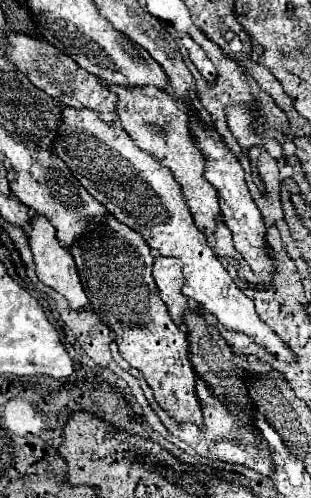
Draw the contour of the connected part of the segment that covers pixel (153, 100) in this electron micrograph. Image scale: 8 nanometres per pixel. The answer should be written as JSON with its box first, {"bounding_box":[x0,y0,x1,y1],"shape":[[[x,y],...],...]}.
{"bounding_box":[110,86,220,236],"shape":[[[110,86],[112,92],[118,94],[118,118],[122,122],[122,128],[128,132],[128,136],[134,140],[134,144],[154,156],[162,166],[170,168],[176,182],[182,186],[182,194],[186,198],[186,204],[194,216],[194,222],[200,232],[208,236],[214,236],[216,226],[220,224],[220,208],[218,208],[218,192],[216,188],[204,178],[204,166],[206,158],[198,144],[194,142],[194,136],[190,132],[190,118],[188,114],[178,106],[178,102],[164,90],[158,90],[154,86],[144,88],[124,88],[124,86]]]}

